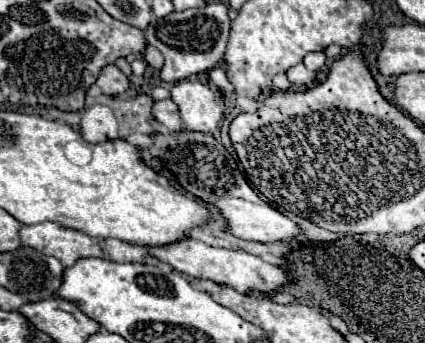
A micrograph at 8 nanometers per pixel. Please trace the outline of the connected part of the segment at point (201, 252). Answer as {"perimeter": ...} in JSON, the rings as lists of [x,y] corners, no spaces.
{"perimeter":[[[185,239],[185,241],[165,245],[165,247],[149,247],[149,251],[155,257],[159,257],[163,263],[171,265],[173,269],[177,269],[189,277],[223,283],[239,293],[251,293],[251,291],[271,293],[271,291],[277,291],[277,287],[281,287],[281,283],[285,283],[285,271],[281,271],[279,265],[271,265],[271,263],[267,263],[251,253],[245,253],[245,251],[211,247],[197,239]]]}

